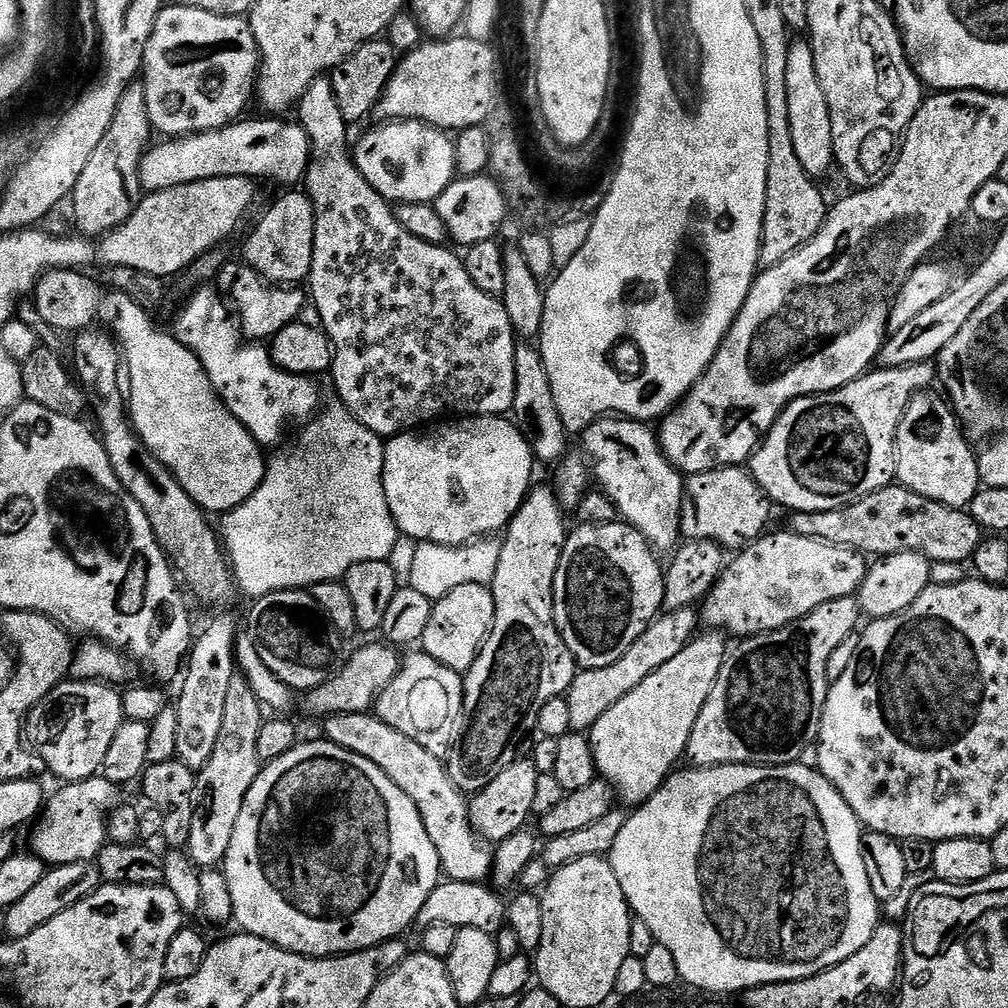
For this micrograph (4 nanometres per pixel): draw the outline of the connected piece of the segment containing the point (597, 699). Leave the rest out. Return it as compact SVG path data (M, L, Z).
M695 607L664 612L653 620L652 625L640 635L638 642L618 658L618 662L610 662L610 666L601 668L586 668L577 671L576 677L572 680L572 685L568 687L566 699L570 706L570 726L573 732L587 733L614 706L614 702L622 702L634 686L642 686L658 666L666 666L670 658L682 654L682 650L687 644L691 644L697 635L696 620L698 624L698 612Z

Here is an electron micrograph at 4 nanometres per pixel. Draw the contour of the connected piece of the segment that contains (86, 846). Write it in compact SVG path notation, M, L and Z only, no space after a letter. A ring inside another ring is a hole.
M102 774L89 780L77 780L63 785L61 792L47 797L46 807L38 817L40 824L40 849L38 855L45 865L92 862L104 849L108 840L106 813L117 807L121 789Z

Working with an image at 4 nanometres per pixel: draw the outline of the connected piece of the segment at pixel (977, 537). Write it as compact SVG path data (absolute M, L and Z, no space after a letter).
M896 482L866 494L844 508L793 512L788 518L787 527L802 538L818 538L827 544L852 548L872 558L917 552L933 562L964 564L971 561L982 539L982 529L974 522L971 511L934 502Z

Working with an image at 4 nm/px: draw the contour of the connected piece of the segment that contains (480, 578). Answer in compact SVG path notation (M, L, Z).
M481 538L470 544L430 544L420 542L415 545L416 553L412 556L412 565L408 568L407 583L418 594L426 594L433 602L441 600L457 586L471 584L491 585L494 570L498 570L498 554L501 541L496 538Z

